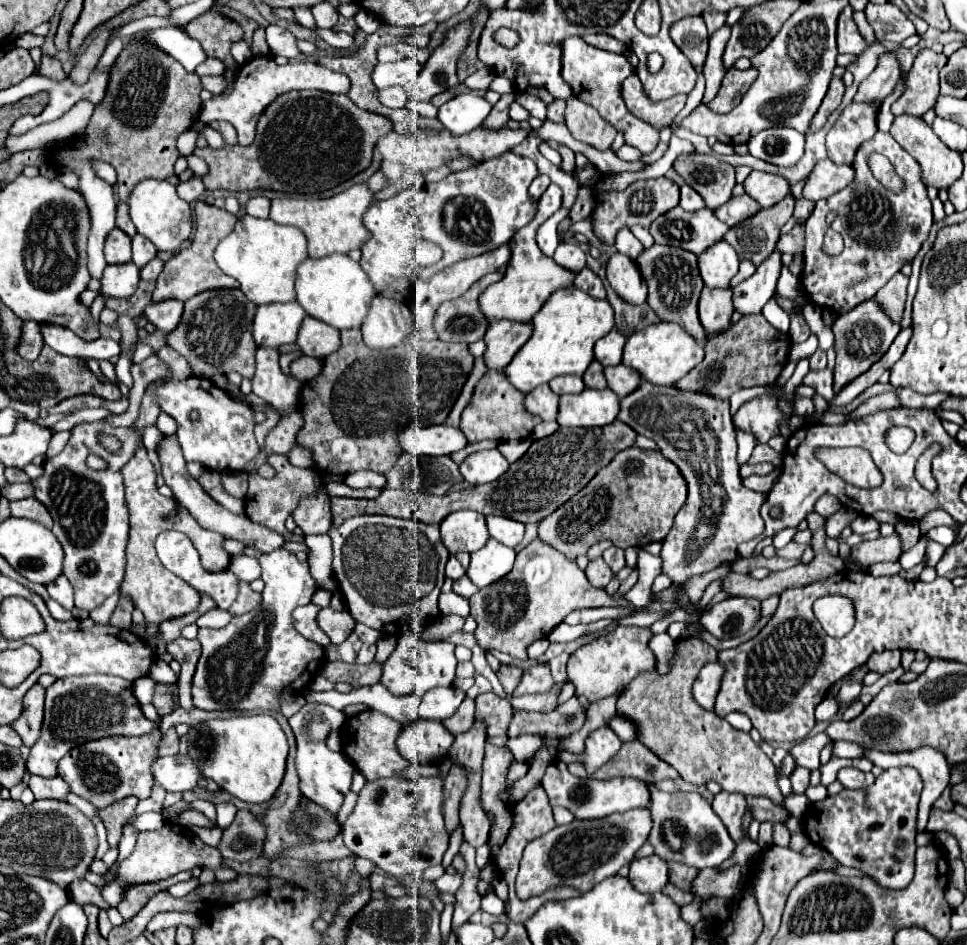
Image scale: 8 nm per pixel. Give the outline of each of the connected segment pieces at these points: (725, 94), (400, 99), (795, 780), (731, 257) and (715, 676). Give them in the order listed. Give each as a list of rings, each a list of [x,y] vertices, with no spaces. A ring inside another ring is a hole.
[[[730,68],[722,80],[722,88],[716,94],[716,98],[708,104],[708,108],[712,112],[724,114],[730,112],[742,98],[742,94],[750,88],[750,84],[756,80],[758,70],[756,68],[748,68],[748,70],[736,70]]]
[[[392,86],[392,88],[384,88],[384,90],[378,90],[378,98],[384,106],[388,108],[404,108],[408,98],[406,98],[406,92],[402,86]]]
[[[806,768],[794,770],[790,782],[792,782],[794,794],[804,794],[804,790],[808,788],[808,782],[810,782],[810,770],[806,770]]]
[[[724,240],[698,254],[698,270],[708,288],[728,288],[732,276],[738,272],[738,264],[740,258],[736,250]]]
[[[710,662],[702,668],[702,672],[694,684],[694,698],[702,708],[714,710],[714,700],[720,690],[722,676],[724,676],[724,666],[720,666],[720,662]]]

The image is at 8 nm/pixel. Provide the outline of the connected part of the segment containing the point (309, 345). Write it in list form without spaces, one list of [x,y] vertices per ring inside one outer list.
[[[306,316],[300,324],[296,344],[300,346],[302,354],[312,358],[326,358],[328,354],[340,348],[340,332],[326,322]]]

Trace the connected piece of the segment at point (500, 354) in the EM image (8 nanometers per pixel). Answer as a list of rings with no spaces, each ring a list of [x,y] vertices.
[[[496,320],[488,326],[484,334],[486,352],[484,362],[488,370],[504,370],[514,354],[528,342],[532,336],[532,326],[512,320]]]

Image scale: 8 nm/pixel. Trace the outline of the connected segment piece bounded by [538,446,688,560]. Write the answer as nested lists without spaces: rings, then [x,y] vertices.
[[[630,446],[616,454],[616,458],[604,466],[584,490],[574,494],[552,516],[544,518],[538,526],[538,536],[572,560],[586,554],[586,550],[600,540],[610,540],[620,548],[640,548],[666,538],[674,516],[686,502],[686,494],[688,488],[684,476],[670,460],[658,450]]]

